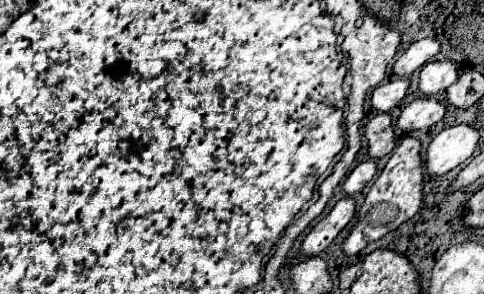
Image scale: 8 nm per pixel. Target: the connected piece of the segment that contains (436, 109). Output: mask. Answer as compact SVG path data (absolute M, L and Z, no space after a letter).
M416 99L410 105L402 107L402 113L396 121L400 131L416 131L426 129L438 123L446 115L446 105L436 99Z

